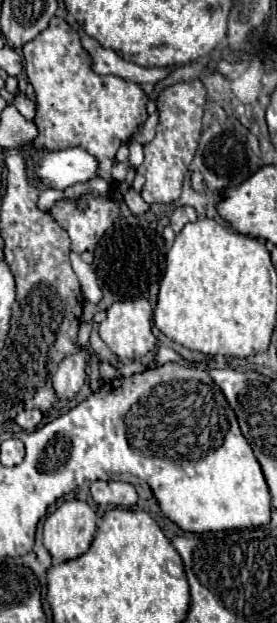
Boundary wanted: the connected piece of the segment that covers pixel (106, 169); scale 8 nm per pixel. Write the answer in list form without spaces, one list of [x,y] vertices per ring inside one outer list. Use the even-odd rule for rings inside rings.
[[[58,17],[50,21],[46,31],[24,45],[24,69],[36,91],[34,121],[38,125],[38,137],[28,145],[48,151],[82,147],[100,163],[98,177],[114,185],[112,165],[118,147],[128,143],[148,119],[148,97],[142,87],[116,75],[94,73],[78,33]]]

